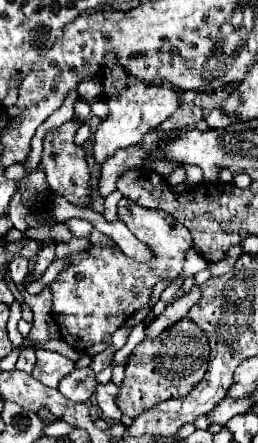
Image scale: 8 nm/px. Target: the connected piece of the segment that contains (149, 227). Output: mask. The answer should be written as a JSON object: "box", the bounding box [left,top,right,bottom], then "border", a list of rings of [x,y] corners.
{"box":[51,201,193,351],"border":[[[121,201],[119,219],[153,251],[153,261],[139,263],[129,259],[117,245],[89,245],[81,253],[67,255],[65,259],[69,265],[65,265],[51,283],[53,321],[59,327],[61,339],[77,351],[87,351],[95,343],[105,341],[107,335],[115,333],[133,313],[149,307],[153,287],[159,281],[173,283],[183,269],[187,249],[193,245],[189,229],[175,221],[169,213],[145,211],[129,201]]]}

